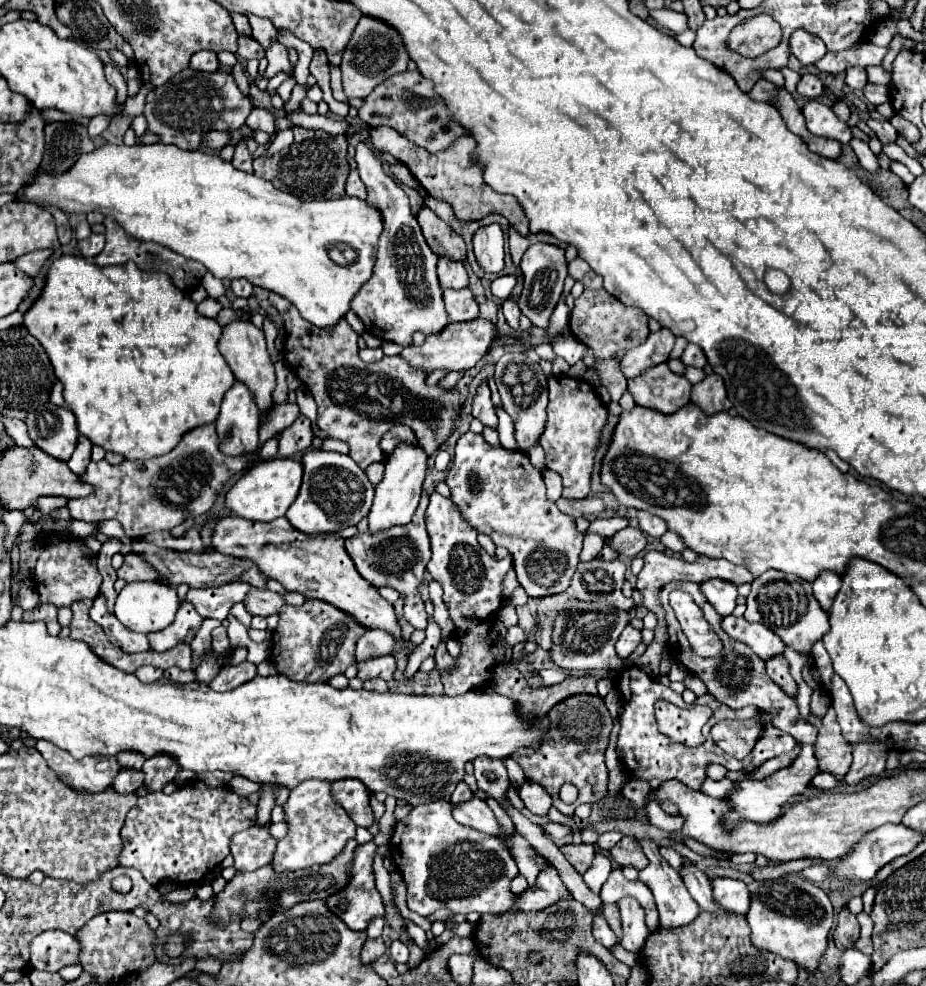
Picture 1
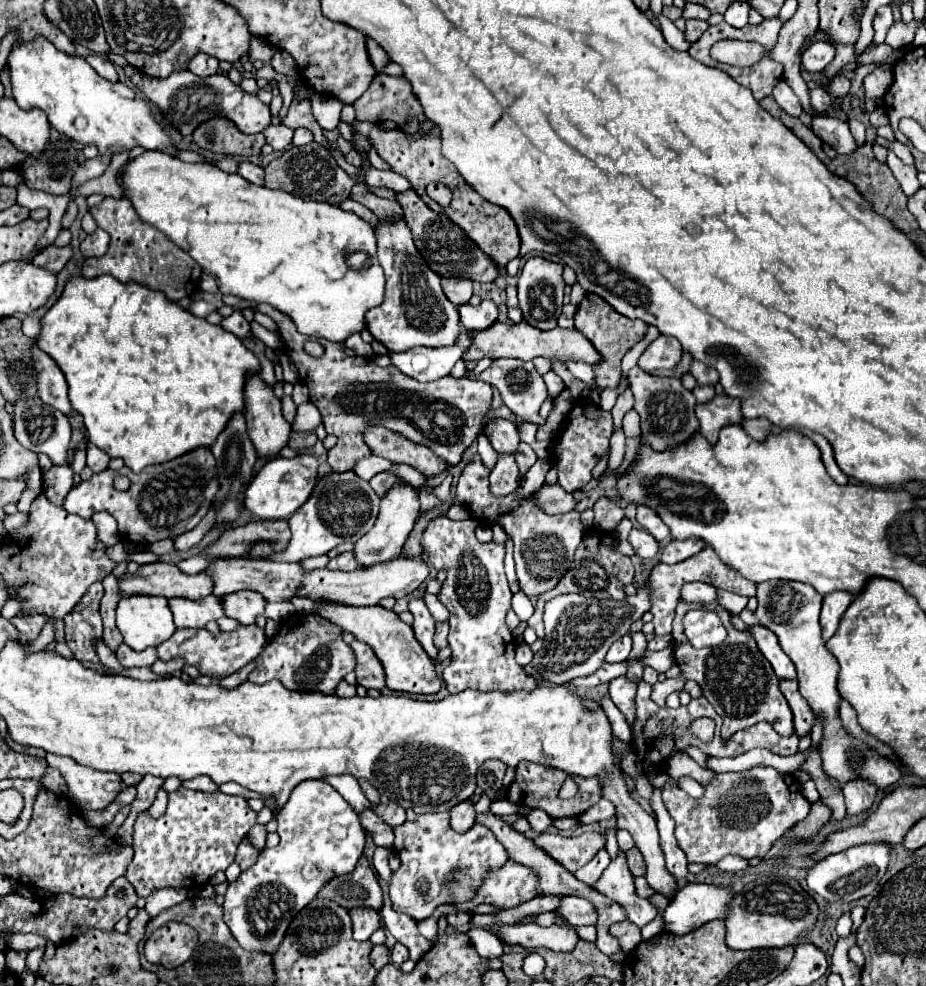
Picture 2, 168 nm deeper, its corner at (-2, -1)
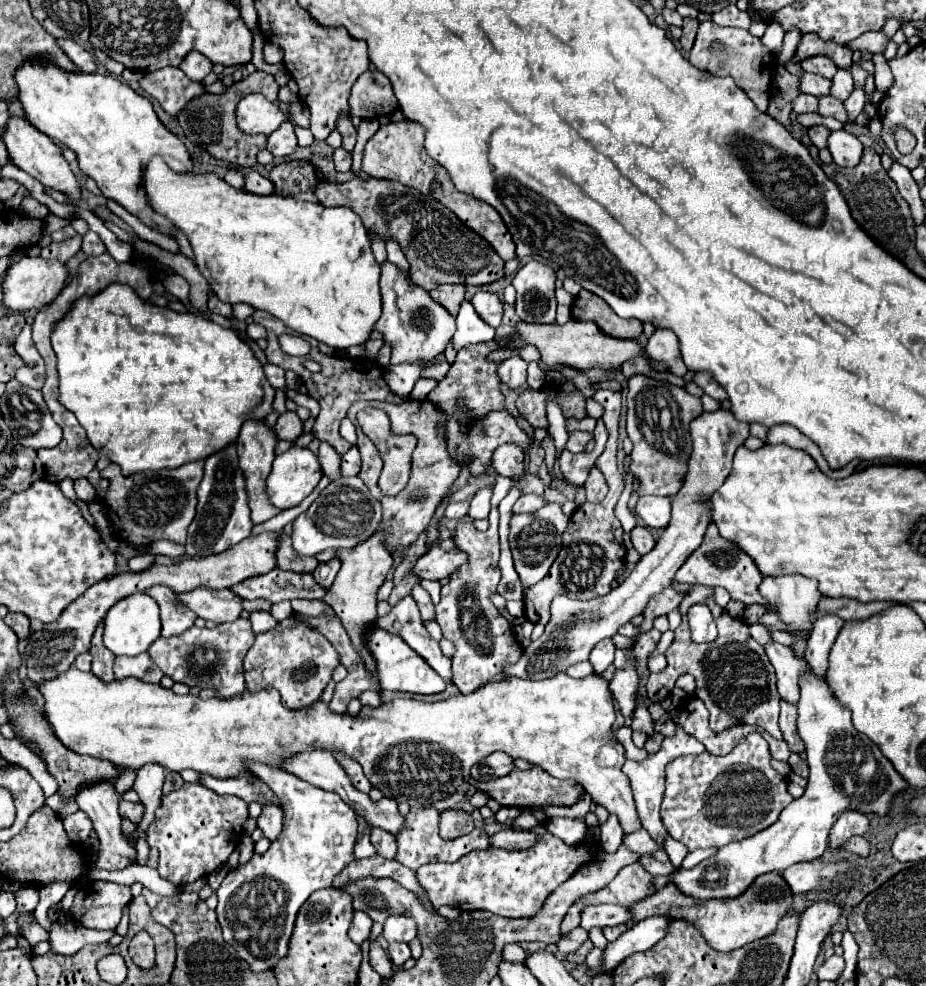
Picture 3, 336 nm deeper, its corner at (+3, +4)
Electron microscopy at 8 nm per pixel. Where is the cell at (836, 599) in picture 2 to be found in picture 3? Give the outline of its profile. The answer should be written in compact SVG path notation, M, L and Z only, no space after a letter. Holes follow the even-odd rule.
M824 612L816 618L812 634L808 638L808 648L806 648L806 662L812 666L816 674L826 674L828 668L828 652L842 628L844 620L834 616L832 612Z

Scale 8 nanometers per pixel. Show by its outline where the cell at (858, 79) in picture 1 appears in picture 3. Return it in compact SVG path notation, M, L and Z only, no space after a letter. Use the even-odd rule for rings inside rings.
M802 74L802 78L800 78L800 90L806 94L824 96L824 94L830 94L830 88L832 88L832 80L824 78L824 76Z

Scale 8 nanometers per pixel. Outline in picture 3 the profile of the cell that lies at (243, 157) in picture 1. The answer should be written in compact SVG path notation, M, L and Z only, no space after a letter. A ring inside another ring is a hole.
M250 170L244 176L244 188L254 194L272 194L272 182L268 178L260 176L256 170Z

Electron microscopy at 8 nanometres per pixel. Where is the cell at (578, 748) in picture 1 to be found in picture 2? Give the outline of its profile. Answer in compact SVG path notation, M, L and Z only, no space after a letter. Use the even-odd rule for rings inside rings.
M521 761L517 765L517 777L507 789L507 801L515 803L515 805L521 805L521 807L529 807L529 809L537 809L539 807L539 809L543 809L547 815L551 815L555 819L555 817L577 817L577 815L585 813L591 805L595 805L601 799L601 783L599 783L599 779L595 779L595 777L585 779L585 777L577 777L577 775L573 777L573 781L577 783L577 795L571 797L571 799L561 799L559 797L559 789L561 789L565 777L569 777L569 775L559 771L559 769Z

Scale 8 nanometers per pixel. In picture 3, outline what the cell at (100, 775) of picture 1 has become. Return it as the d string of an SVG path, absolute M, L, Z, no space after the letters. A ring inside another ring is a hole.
M98 780L98 782L90 782L90 784L84 784L78 788L78 794L76 794L76 804L80 810L84 810L92 824L94 824L94 830L98 834L98 840L100 840L100 848L98 848L98 858L92 866L96 869L104 870L122 870L128 866L130 860L136 860L136 850L128 844L128 840L122 836L120 832L120 814L118 814L118 802L120 802L120 796L114 788L114 782L110 780Z

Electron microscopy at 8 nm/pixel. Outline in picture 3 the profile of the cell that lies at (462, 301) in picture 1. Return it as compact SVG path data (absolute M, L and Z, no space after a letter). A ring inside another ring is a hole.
M476 292L474 298L472 298L472 306L480 314L480 318L486 320L488 326L492 326L492 328L500 326L502 302L500 302L500 298L496 294L492 294L492 292Z

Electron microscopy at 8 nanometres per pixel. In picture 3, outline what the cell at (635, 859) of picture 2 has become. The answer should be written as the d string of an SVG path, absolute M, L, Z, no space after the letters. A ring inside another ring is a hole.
M658 850L658 852L652 852L652 854L640 856L638 864L642 864L642 868L646 872L650 872L654 878L656 876L670 876L674 872L674 866L668 860L668 854L664 850Z

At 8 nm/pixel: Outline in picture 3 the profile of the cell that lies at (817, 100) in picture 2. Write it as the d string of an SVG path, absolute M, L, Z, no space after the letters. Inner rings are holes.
M818 96L818 114L822 116L834 116L840 122L848 122L846 110L842 108L842 102L834 96Z

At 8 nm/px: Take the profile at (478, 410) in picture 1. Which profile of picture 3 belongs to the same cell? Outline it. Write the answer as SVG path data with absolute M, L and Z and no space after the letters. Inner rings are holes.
M502 444L492 454L492 466L500 476L516 476L524 474L524 454L516 444Z

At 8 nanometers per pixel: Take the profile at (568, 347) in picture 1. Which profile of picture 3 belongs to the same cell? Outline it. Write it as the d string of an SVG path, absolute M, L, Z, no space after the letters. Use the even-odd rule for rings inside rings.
M596 390L594 400L604 406L604 424L608 428L608 442L606 450L600 454L596 466L606 476L606 482L610 484L608 496L600 504L584 504L580 506L568 524L566 540L562 546L562 552L558 554L558 560L554 560L550 572L534 584L534 588L528 588L524 592L524 604L526 604L526 620L534 624L546 624L550 618L550 602L558 594L568 594L578 600L590 600L596 596L606 596L612 590L612 582L616 580L616 572L624 566L626 548L622 546L622 526L614 514L616 502L624 490L622 476L616 468L616 438L618 438L618 416L620 416L620 392L612 390Z

